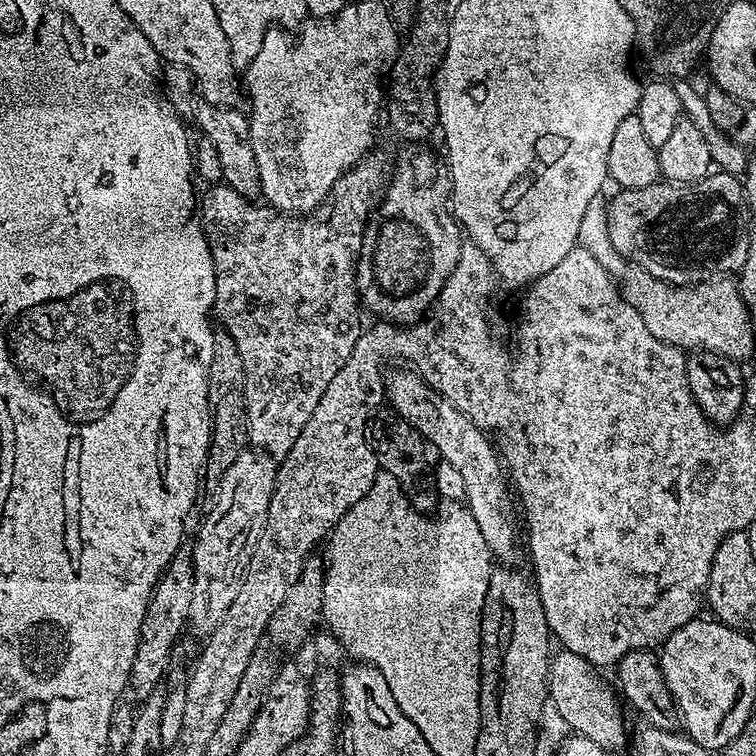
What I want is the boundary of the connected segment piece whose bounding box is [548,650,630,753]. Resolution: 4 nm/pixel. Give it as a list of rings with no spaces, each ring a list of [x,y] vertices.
[[[560,650],[557,656],[555,653],[548,665],[548,700],[556,703],[561,718],[572,727],[573,733],[590,738],[590,742],[598,742],[598,746],[609,753],[620,752],[630,744],[624,712],[616,705],[617,693],[612,693],[592,672],[595,672],[594,665],[586,658],[567,650]]]

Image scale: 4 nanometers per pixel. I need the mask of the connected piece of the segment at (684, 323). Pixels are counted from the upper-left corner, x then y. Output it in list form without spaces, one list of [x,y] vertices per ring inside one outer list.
[[[632,266],[622,276],[622,295],[638,310],[642,322],[646,322],[646,330],[675,348],[722,354],[737,362],[744,362],[752,352],[753,317],[735,279],[716,278],[691,286],[667,284],[654,278],[654,274]]]

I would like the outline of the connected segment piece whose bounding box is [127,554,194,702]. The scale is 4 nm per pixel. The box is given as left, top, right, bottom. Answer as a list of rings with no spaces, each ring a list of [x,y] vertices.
[[[188,554],[173,556],[160,579],[148,603],[146,614],[142,618],[138,651],[134,654],[134,666],[130,666],[130,678],[127,691],[132,692],[136,702],[149,700],[161,687],[164,675],[168,672],[168,663],[172,660],[172,651],[176,648],[176,639],[180,631],[188,624],[190,602],[194,602],[194,574],[192,573],[192,557]]]

